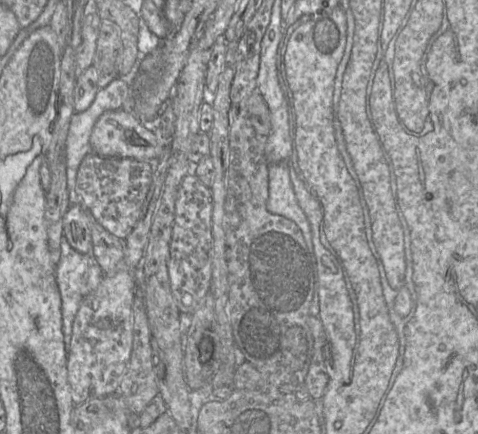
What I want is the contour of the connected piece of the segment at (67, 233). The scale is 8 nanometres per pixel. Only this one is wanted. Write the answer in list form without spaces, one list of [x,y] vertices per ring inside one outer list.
[[[72,204],[63,218],[63,237],[76,251],[90,254],[92,235],[89,211],[79,204]]]

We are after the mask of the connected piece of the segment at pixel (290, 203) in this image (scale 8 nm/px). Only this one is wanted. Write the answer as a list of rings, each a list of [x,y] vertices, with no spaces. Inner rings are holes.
[[[286,163],[269,164],[267,210],[294,221],[312,244],[310,225],[297,202]]]

